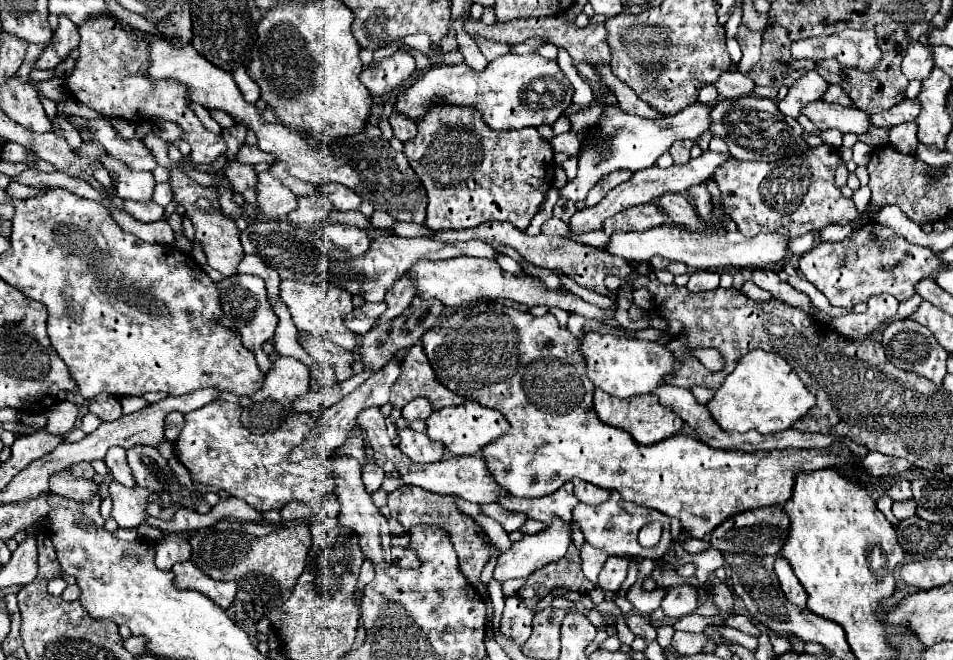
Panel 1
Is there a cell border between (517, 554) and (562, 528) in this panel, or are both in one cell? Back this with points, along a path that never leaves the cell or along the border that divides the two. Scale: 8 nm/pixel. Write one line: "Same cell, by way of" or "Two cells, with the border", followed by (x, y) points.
Same cell, by way of (540, 545)

